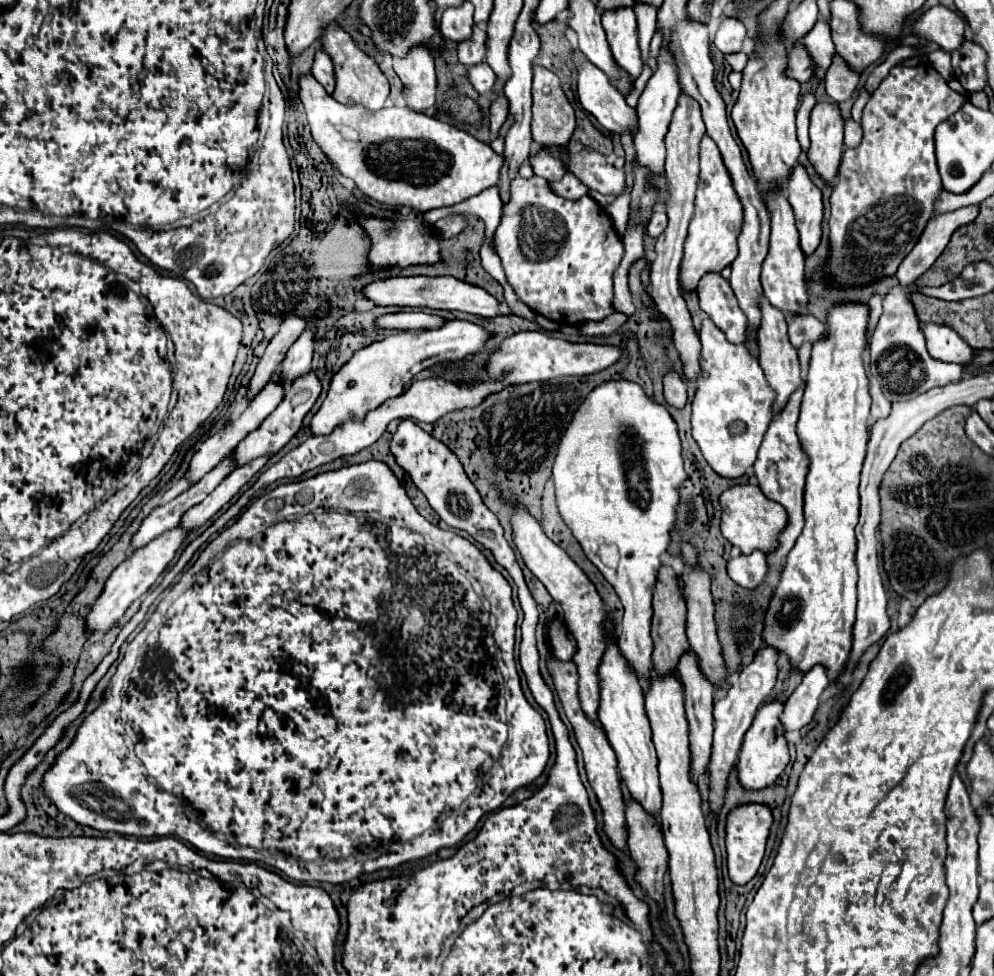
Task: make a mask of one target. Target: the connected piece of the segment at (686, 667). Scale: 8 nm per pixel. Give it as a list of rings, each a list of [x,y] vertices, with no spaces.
[[[686,652],[678,664],[678,672],[684,684],[684,708],[686,708],[686,720],[690,726],[690,778],[692,782],[698,782],[698,778],[706,772],[706,766],[710,762],[710,750],[712,750],[712,730],[714,730],[714,716],[712,716],[712,692],[714,686],[702,676],[700,668],[698,668],[698,658],[694,652]]]

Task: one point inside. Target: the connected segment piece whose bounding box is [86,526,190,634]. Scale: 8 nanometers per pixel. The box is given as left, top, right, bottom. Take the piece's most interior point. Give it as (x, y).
(138, 572)

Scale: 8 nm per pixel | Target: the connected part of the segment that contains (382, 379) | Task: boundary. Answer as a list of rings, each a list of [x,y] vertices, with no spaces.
[[[452,320],[452,322],[444,322],[436,330],[424,330],[420,334],[400,332],[384,338],[382,342],[374,342],[358,350],[352,356],[352,360],[334,374],[328,396],[310,422],[312,434],[316,436],[330,434],[338,424],[342,424],[350,416],[364,418],[368,410],[374,410],[388,398],[402,394],[402,390],[418,372],[432,368],[438,362],[444,364],[444,362],[462,360],[474,354],[476,350],[484,348],[486,342],[488,342],[488,332],[484,332],[480,326],[464,320]]]

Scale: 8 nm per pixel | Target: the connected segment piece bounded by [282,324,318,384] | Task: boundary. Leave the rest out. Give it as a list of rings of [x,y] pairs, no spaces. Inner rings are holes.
[[[308,324],[304,332],[298,336],[298,340],[290,346],[284,362],[282,362],[282,374],[286,374],[286,384],[294,382],[298,374],[306,374],[306,370],[312,370],[312,354],[314,354],[314,336],[318,326]]]

